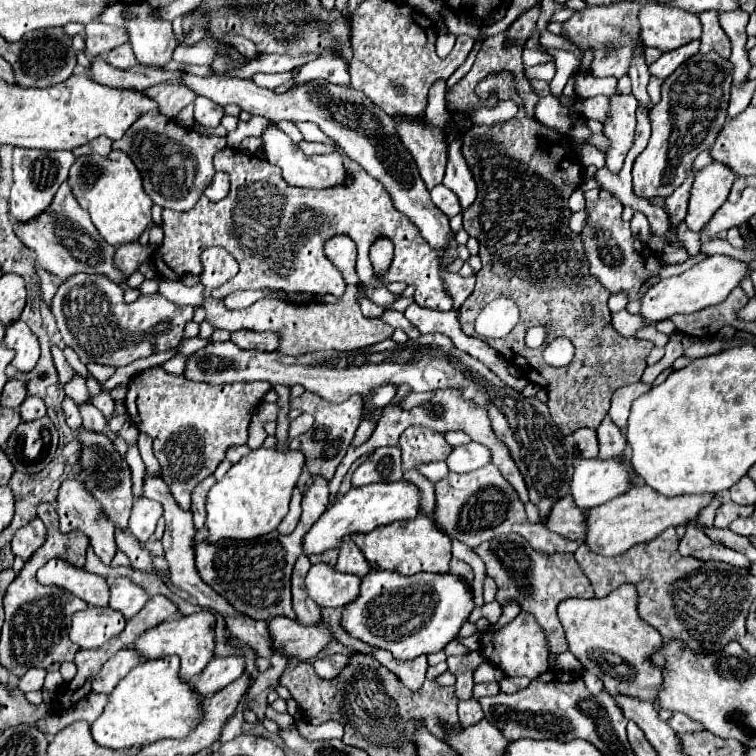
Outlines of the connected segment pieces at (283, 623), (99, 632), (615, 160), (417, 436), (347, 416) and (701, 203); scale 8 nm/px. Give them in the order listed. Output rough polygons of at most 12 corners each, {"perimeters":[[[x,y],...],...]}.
{"perimeters":[[[273,617],[269,633],[275,651],[313,659],[333,641],[321,625]],[[109,607],[73,615],[69,637],[97,649],[125,627]],[[634,96],[610,98],[607,167],[615,175],[633,143]],[[409,427],[399,439],[403,469],[445,461],[453,447],[433,429]],[[305,391],[291,409],[315,417],[291,441],[311,475],[333,477],[361,423],[363,399],[329,403]],[[717,161],[697,173],[685,223],[699,233],[737,175]]]}

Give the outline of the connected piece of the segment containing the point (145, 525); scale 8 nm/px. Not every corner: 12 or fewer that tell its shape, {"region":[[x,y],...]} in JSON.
{"region":[[139,497],[129,531],[145,543],[163,515],[159,501]]}

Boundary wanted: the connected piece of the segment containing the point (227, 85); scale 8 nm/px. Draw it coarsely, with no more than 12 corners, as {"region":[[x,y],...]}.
{"region":[[183,75],[183,83],[217,105],[235,103],[275,123],[291,119],[283,93],[249,79]]}

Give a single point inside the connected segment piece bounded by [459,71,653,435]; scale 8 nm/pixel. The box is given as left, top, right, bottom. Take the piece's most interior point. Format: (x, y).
(521, 218)

